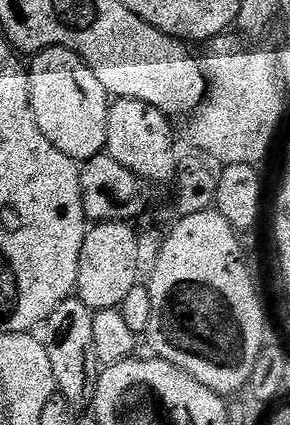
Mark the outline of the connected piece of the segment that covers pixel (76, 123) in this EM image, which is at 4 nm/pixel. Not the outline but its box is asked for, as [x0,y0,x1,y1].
[27,45,109,163]

